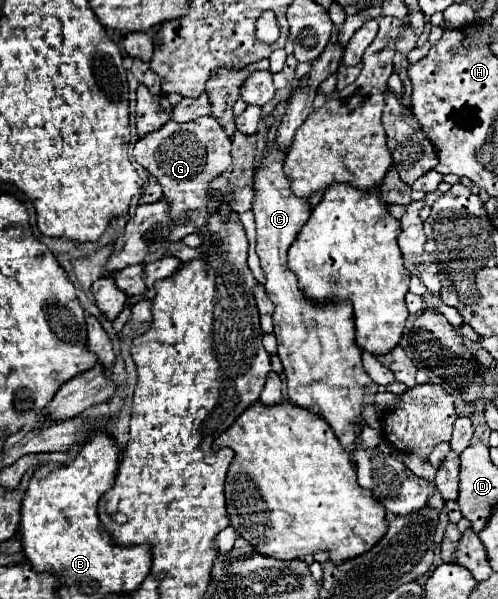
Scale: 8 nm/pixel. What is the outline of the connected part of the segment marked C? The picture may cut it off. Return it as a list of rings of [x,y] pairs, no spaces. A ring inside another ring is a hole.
[[[272,145],[270,155],[260,161],[260,167],[254,175],[256,195],[252,203],[258,231],[256,253],[266,275],[266,293],[274,303],[272,317],[278,339],[278,357],[284,365],[290,401],[320,415],[334,429],[342,447],[352,449],[364,429],[360,423],[364,405],[374,401],[378,385],[362,369],[362,351],[354,343],[354,319],[350,303],[312,305],[306,301],[306,297],[302,297],[296,275],[286,265],[286,251],[310,217],[310,205],[306,199],[300,199],[290,191],[282,165],[282,153],[278,153],[276,145]]]

